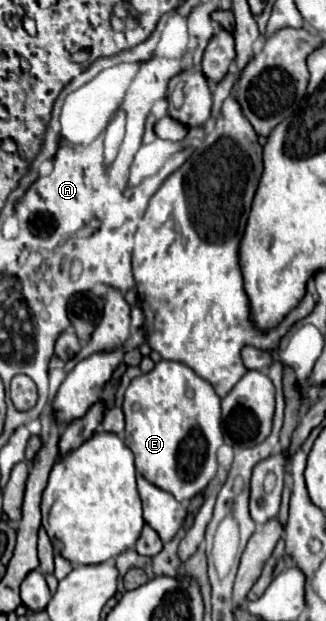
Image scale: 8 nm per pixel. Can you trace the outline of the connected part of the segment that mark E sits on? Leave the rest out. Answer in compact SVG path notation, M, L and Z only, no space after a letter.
M160 360L152 372L134 378L124 396L126 414L126 446L134 452L136 470L154 486L170 492L178 502L188 502L216 476L216 452L224 444L220 428L220 398L214 388L202 380L192 368L174 360Z

